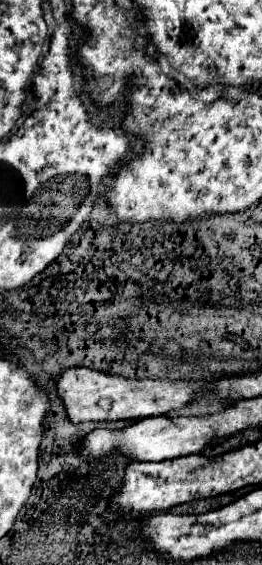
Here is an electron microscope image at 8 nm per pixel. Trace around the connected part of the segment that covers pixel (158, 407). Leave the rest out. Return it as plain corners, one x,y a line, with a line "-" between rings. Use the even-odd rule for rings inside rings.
85,367
65,369
55,377
55,391
61,397
65,411
73,423
85,423
85,421
99,423
99,421
143,419
153,415
165,415
193,401
197,389
199,389
197,385
187,385
187,383
169,383
169,381
151,381
151,379
133,381

